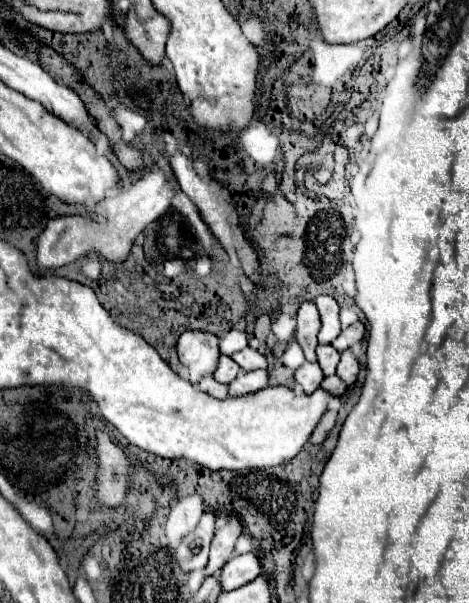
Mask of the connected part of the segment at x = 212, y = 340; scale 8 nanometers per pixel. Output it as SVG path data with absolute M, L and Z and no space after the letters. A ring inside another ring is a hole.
M188 330L180 336L178 358L190 370L190 382L198 384L202 376L212 374L218 364L218 336L200 330Z

